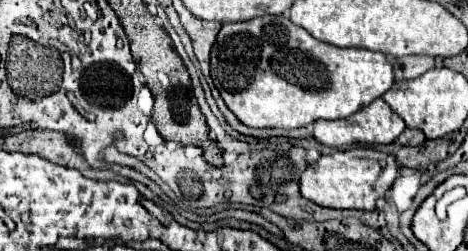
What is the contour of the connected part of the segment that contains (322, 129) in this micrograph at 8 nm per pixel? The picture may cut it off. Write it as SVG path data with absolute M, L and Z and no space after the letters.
M376 99L346 119L336 119L336 121L318 119L314 123L314 139L326 147L332 147L332 149L348 149L354 145L386 145L386 143L396 141L404 129L406 129L406 125L404 125L402 117L396 115L388 107L386 101Z

